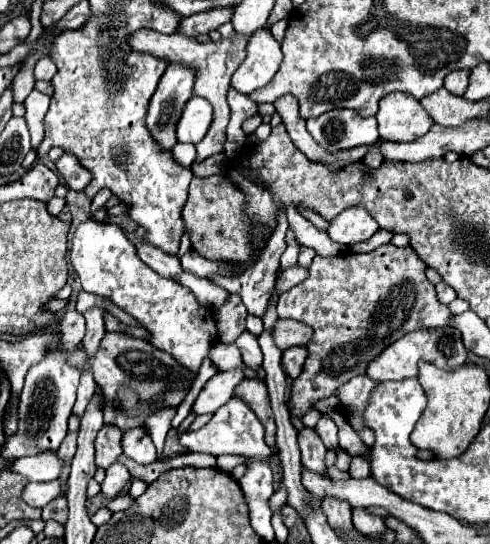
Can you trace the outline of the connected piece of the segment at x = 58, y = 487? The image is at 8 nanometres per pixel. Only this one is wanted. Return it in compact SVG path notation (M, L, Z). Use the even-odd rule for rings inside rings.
M59 480L55 482L45 482L45 484L29 484L27 490L23 492L23 500L31 506L43 508L47 506L53 498L63 494L63 484Z

